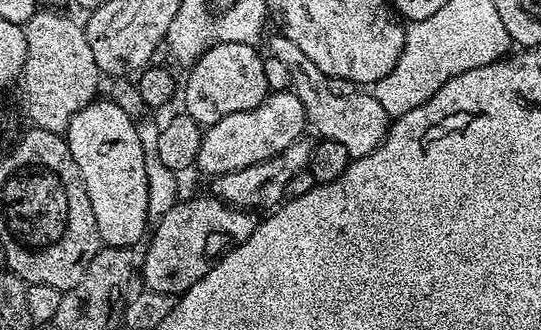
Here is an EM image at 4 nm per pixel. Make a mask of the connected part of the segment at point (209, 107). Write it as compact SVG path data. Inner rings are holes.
M216 42L213 46L208 46L198 61L189 67L187 74L190 75L186 82L184 78L185 113L190 114L192 120L205 128L232 112L244 112L266 101L266 95L271 91L268 80L264 80L263 55L256 51L254 46L243 42Z

